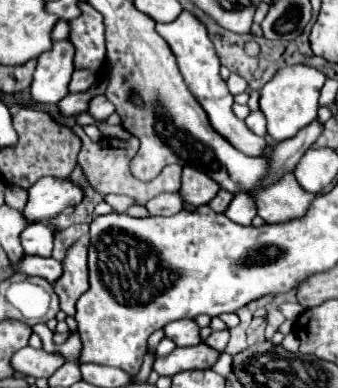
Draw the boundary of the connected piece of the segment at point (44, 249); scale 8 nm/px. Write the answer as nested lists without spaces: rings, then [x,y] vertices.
[[[42,222],[28,224],[22,230],[20,240],[26,254],[36,254],[36,256],[52,254],[52,230],[48,224],[42,224]]]

